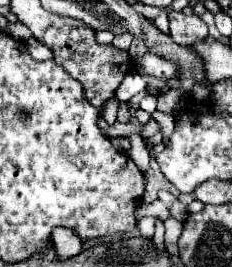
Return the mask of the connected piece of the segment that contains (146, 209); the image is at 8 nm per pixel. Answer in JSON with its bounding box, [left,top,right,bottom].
[136,202,170,220]

